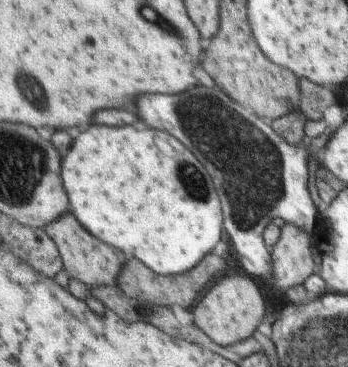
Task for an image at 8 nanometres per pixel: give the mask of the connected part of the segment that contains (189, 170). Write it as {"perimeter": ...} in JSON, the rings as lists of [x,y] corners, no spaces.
{"perimeter":[[[92,126],[90,130],[81,132],[74,140],[70,152],[62,160],[62,180],[66,182],[66,192],[70,198],[70,212],[73,212],[82,225],[98,239],[114,246],[116,249],[122,249],[128,258],[137,257],[154,270],[157,274],[163,276],[177,276],[178,274],[189,272],[199,265],[206,257],[208,252],[214,252],[214,246],[220,246],[222,240],[222,202],[216,192],[214,180],[208,174],[206,166],[174,136],[168,132],[158,132],[152,128],[138,128],[138,126],[122,126],[122,128],[110,128],[110,126]]]}

